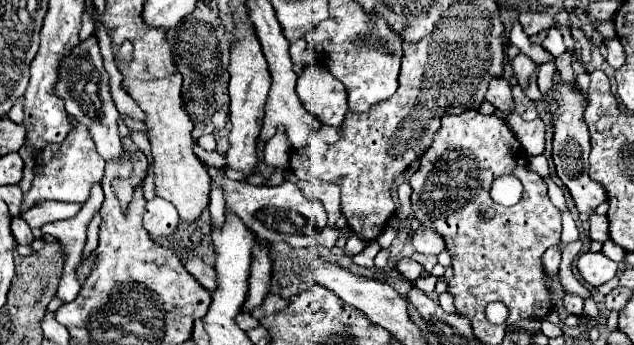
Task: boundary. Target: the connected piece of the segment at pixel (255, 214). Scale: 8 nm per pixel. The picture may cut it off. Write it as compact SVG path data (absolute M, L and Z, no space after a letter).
M206 167L210 179L222 187L226 207L232 207L236 215L244 221L244 225L260 239L260 241L286 241L292 247L308 247L312 245L310 239L326 227L326 211L320 201L310 201L304 197L296 183L284 181L278 187L254 187L244 181L232 181L226 177L224 169Z

